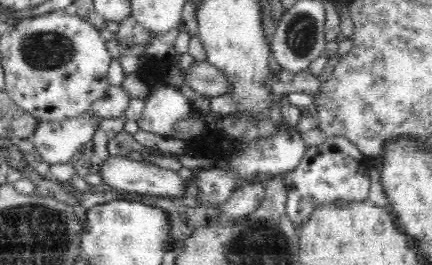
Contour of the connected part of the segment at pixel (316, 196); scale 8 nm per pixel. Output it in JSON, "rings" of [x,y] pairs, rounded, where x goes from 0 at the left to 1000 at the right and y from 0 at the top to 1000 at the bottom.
{"rings":[[[759,517],[750,543],[711,558],[690,626],[657,657],[662,804],[685,860],[715,826],[734,777],[755,766],[852,758],[856,657],[852,592],[799,517]]]}

